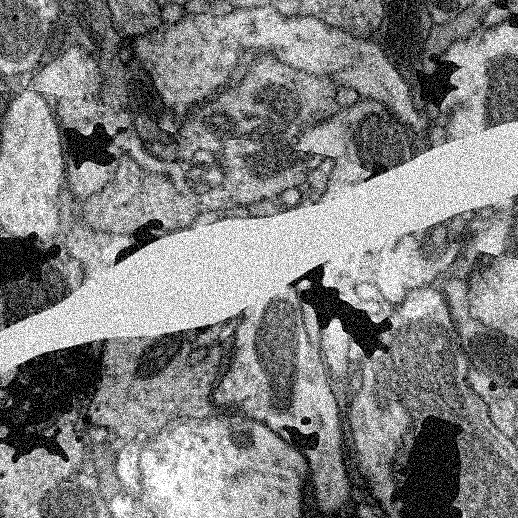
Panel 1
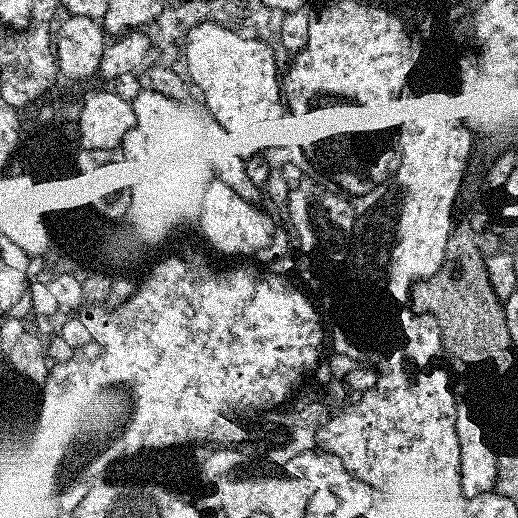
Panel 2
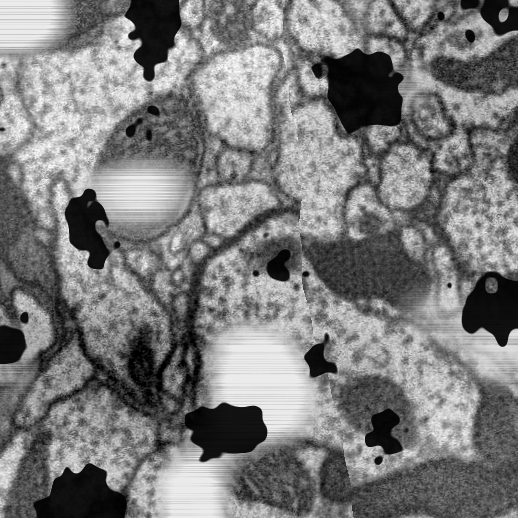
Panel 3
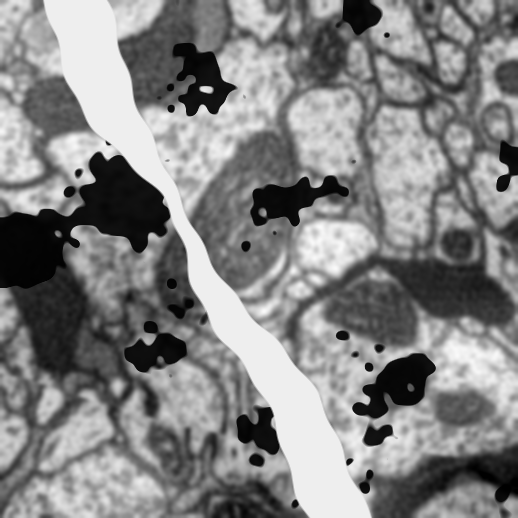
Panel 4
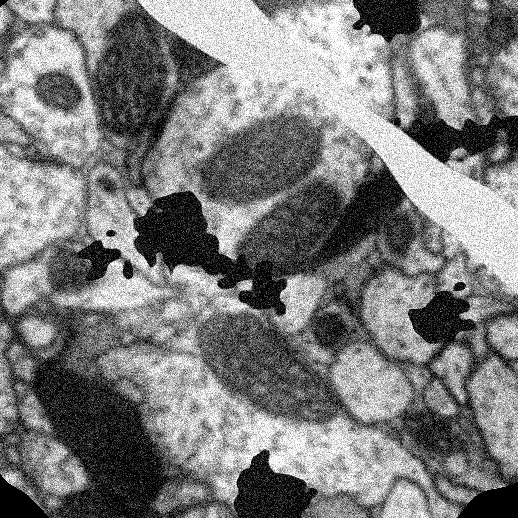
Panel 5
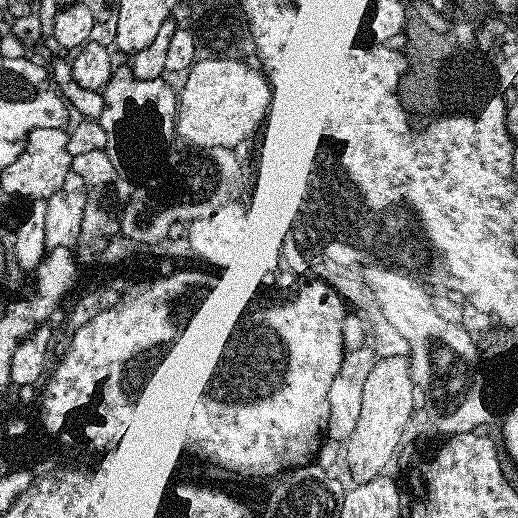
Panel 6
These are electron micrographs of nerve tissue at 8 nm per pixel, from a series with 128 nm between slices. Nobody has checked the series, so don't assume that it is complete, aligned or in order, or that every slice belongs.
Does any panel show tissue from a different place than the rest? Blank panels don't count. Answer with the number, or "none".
1

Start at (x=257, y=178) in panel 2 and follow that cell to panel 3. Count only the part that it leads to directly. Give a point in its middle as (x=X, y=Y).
(x=233, y=166)

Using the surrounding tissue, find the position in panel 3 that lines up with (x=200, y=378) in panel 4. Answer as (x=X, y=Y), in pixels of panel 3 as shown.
(x=149, y=315)

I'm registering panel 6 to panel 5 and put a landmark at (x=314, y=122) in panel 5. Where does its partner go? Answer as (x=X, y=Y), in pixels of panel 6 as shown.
(x=120, y=377)

